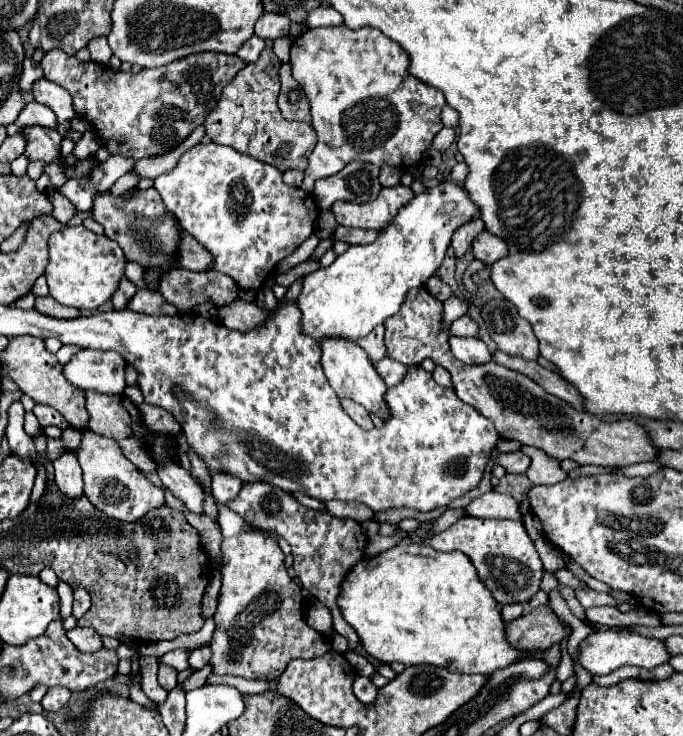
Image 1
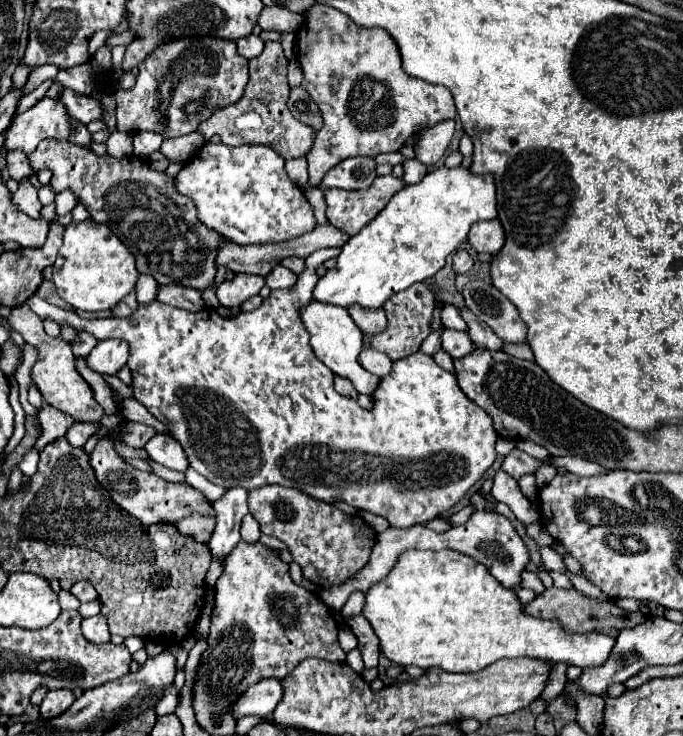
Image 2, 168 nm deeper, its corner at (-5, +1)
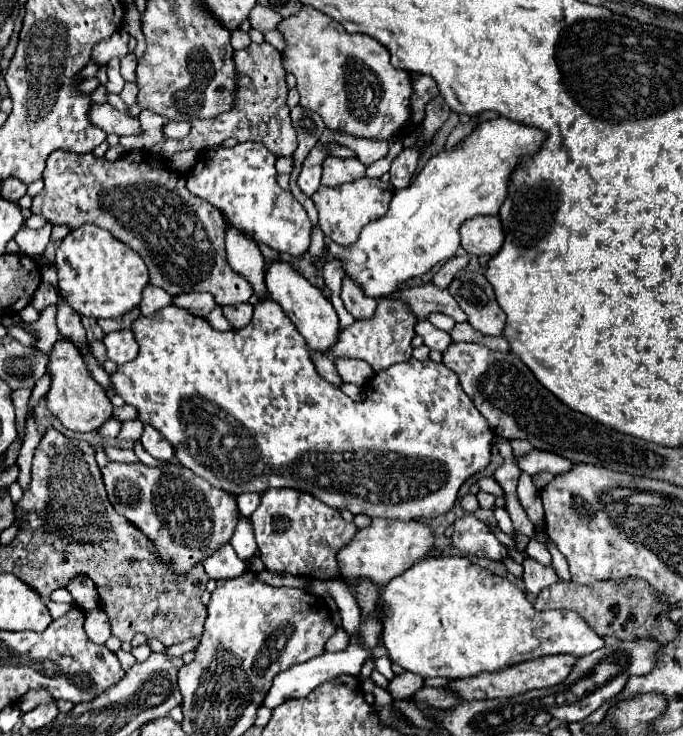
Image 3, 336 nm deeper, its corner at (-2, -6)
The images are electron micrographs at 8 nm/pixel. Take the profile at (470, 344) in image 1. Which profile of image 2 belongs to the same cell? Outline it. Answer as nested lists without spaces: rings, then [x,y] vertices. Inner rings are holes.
[[[449,328],[443,330],[441,344],[443,344],[443,350],[447,350],[451,354],[451,358],[465,358],[475,350],[475,344],[467,332],[457,332],[457,330],[449,330]]]

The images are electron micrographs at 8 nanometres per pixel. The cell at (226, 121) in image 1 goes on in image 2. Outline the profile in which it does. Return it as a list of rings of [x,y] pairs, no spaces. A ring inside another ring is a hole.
[[[267,42],[261,56],[249,60],[249,82],[245,86],[245,94],[233,106],[225,106],[225,110],[217,110],[213,118],[201,122],[197,132],[209,140],[213,134],[221,136],[223,144],[241,146],[241,144],[263,144],[273,148],[281,158],[303,158],[313,148],[315,130],[295,120],[287,110],[289,84],[287,84],[287,58],[279,42]]]

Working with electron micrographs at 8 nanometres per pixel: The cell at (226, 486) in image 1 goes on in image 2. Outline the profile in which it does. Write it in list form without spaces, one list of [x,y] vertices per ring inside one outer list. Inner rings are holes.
[[[241,488],[227,490],[219,500],[213,502],[213,510],[215,510],[217,524],[209,540],[209,548],[213,556],[223,560],[241,540],[241,534],[239,534],[241,520],[243,516],[249,514],[247,490],[241,490]]]

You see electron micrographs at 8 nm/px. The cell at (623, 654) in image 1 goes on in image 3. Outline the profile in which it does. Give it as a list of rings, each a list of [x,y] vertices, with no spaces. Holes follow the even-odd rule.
[[[438,555],[422,559],[412,565],[406,573],[394,577],[382,591],[382,605],[386,609],[382,643],[386,645],[394,663],[402,665],[406,671],[422,677],[452,677],[464,679],[484,671],[500,671],[504,667],[518,665],[544,655],[570,653],[584,657],[600,647],[604,647],[602,637],[598,637],[578,613],[570,609],[538,611],[528,601],[526,593],[506,577],[494,575],[468,557]]]

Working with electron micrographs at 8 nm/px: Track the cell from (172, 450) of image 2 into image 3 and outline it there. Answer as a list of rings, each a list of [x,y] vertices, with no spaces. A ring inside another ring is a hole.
[[[144,425],[140,441],[142,441],[144,449],[154,459],[162,459],[162,461],[172,461],[174,459],[174,449],[170,447],[170,443],[160,433],[156,433],[156,429],[152,425]]]

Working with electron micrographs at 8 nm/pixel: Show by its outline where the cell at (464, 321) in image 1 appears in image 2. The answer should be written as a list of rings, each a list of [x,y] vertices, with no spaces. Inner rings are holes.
[[[445,304],[443,306],[443,312],[441,312],[441,322],[445,324],[445,328],[453,328],[453,330],[467,330],[467,322],[461,318],[459,310],[451,304]]]

